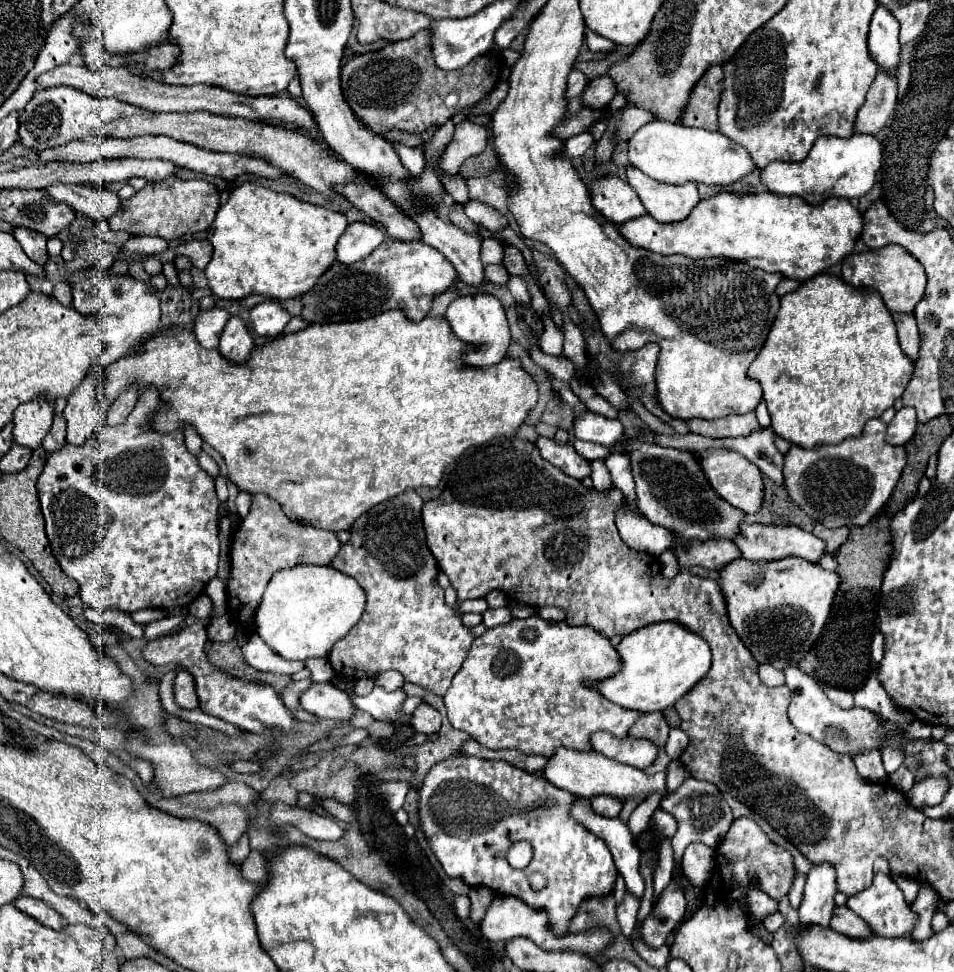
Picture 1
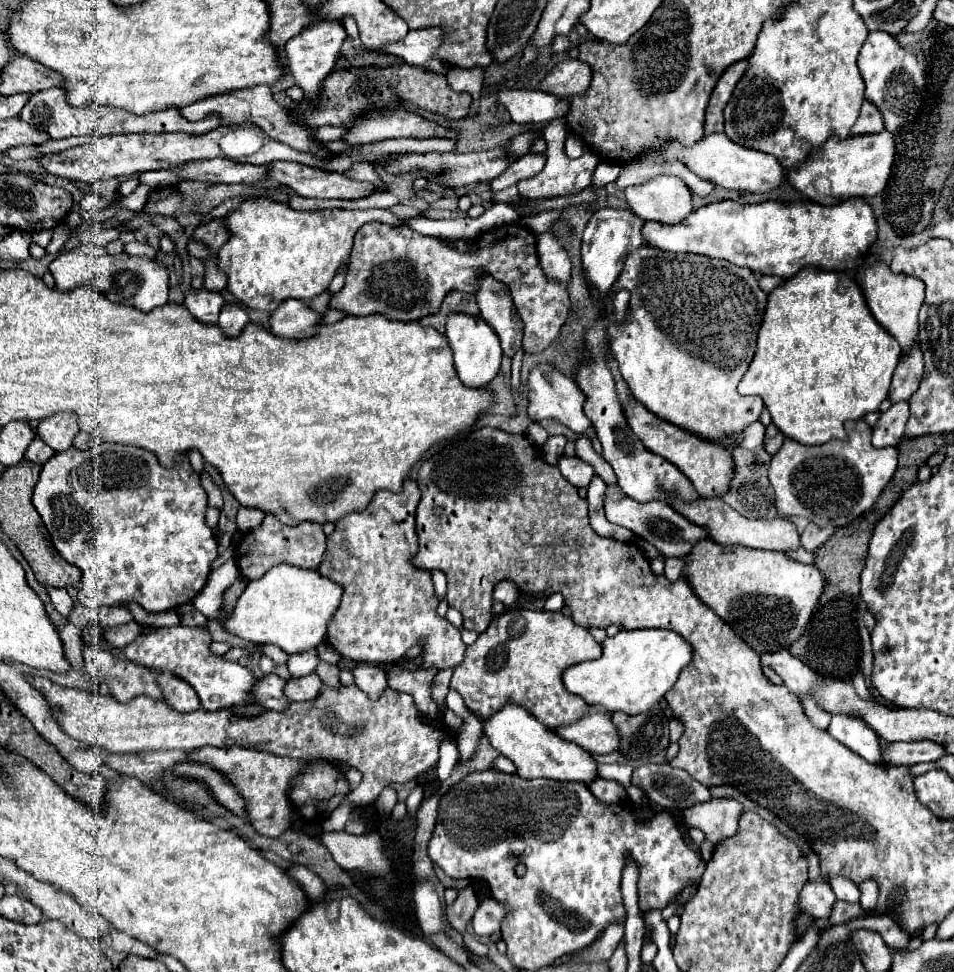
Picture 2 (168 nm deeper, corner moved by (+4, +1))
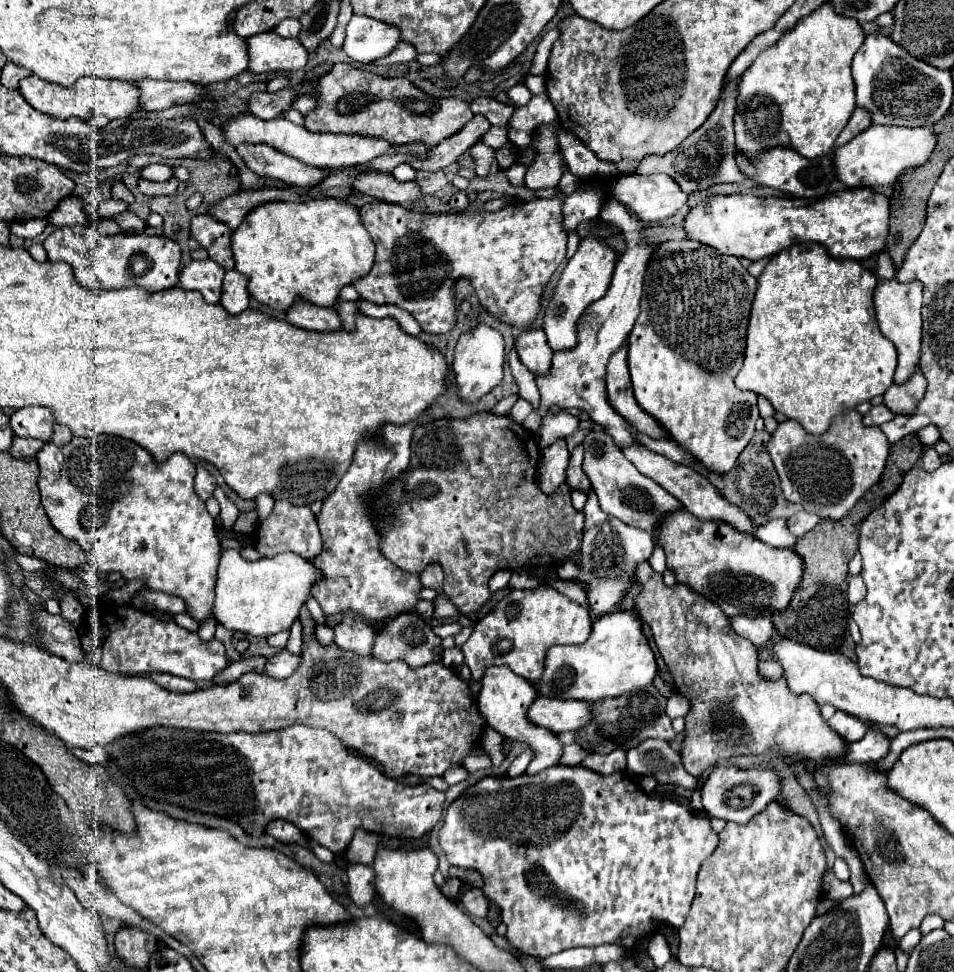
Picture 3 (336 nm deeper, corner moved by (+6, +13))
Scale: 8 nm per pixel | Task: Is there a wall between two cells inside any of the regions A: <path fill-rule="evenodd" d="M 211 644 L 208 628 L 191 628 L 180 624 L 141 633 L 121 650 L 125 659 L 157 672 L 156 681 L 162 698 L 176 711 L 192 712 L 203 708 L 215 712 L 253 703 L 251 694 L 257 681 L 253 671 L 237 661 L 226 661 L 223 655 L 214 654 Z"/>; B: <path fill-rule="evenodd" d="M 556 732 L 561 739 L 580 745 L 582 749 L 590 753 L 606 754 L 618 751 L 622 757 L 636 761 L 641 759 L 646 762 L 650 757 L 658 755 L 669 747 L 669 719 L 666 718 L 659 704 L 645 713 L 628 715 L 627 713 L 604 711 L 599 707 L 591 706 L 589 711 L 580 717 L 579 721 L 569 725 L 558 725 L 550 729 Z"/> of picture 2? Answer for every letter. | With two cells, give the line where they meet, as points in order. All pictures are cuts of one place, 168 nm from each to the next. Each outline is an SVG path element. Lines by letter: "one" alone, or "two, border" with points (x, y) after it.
A: two, border (157, 673), (171, 672), (185, 680), (196, 693), (201, 707)
B: two, border (611, 714), (611, 720), (619, 735), (617, 750)

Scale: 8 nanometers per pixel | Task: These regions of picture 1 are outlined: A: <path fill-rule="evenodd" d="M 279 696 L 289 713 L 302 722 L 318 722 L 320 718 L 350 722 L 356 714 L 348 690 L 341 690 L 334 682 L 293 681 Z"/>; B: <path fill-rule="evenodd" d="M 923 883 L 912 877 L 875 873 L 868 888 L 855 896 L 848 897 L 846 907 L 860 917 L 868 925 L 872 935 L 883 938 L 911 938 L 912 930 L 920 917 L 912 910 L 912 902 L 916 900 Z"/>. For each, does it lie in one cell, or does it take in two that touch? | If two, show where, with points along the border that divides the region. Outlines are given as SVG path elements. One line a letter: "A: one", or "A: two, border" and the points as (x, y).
A: two, border (314, 682), (299, 696), (299, 703), (306, 710), (320, 717)
B: two, border (891, 875), (894, 883), (911, 905)

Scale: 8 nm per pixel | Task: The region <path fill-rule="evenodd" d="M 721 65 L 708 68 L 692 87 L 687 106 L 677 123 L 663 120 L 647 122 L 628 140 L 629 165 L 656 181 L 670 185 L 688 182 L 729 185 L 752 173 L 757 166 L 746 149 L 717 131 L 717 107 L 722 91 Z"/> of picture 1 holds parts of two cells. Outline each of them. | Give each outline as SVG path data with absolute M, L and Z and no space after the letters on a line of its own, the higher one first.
M721 65L708 68L692 87L687 106L677 124L717 131L717 107L722 91Z
M663 120L647 122L629 138L627 144L629 165L639 168L656 181L670 185L688 182L695 182L697 185L729 185L757 168L746 149L720 132Z

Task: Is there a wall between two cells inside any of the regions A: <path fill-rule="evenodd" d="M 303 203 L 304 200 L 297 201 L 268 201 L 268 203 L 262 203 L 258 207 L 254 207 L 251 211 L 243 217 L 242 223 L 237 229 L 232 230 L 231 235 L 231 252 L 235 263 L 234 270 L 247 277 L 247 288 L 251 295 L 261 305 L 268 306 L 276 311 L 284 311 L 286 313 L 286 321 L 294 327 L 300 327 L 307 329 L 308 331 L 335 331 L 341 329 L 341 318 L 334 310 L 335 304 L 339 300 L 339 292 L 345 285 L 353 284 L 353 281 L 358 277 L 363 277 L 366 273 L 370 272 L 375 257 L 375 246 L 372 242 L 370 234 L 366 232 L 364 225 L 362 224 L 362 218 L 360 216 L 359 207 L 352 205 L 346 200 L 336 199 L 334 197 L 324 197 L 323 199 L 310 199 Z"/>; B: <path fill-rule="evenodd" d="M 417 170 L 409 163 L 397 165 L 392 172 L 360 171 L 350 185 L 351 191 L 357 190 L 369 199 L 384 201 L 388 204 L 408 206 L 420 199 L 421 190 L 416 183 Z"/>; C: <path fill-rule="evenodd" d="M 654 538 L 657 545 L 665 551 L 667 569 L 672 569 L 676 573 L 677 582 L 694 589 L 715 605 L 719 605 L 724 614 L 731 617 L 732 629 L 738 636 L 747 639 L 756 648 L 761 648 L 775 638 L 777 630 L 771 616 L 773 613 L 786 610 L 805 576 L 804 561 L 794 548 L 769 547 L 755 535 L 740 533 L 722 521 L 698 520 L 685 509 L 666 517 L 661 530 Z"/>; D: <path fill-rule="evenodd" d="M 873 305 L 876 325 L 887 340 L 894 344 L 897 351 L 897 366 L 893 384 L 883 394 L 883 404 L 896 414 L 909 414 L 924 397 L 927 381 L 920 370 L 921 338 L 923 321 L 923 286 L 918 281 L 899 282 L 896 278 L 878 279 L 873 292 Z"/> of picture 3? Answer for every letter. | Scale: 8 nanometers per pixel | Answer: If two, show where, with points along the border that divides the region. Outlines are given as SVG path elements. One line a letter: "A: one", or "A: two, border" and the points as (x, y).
A: two, border (333, 307), (320, 306), (302, 297), (298, 297), (284, 311)
B: two, border (392, 172), (391, 174), (398, 180), (415, 180)
C: two, border (770, 616), (758, 615), (751, 617), (737, 615), (731, 617)
D: two, border (918, 366), (913, 369), (905, 380), (900, 383), (893, 382)

